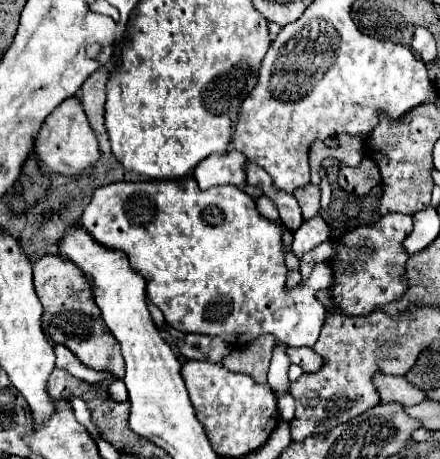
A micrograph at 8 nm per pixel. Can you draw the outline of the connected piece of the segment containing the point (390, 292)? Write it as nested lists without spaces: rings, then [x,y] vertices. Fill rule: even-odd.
[[[384,215],[376,223],[360,225],[340,239],[334,241],[334,255],[330,259],[330,267],[334,269],[332,285],[330,285],[330,305],[326,305],[326,313],[342,313],[342,315],[370,315],[374,309],[384,307],[402,297],[408,289],[408,281],[404,277],[408,253],[404,253],[404,237],[412,231],[410,215]]]

